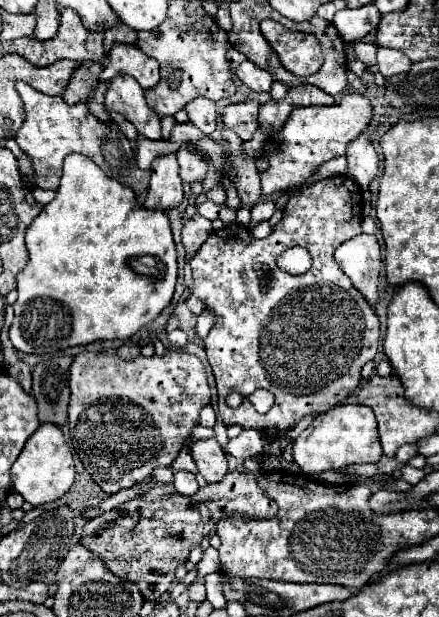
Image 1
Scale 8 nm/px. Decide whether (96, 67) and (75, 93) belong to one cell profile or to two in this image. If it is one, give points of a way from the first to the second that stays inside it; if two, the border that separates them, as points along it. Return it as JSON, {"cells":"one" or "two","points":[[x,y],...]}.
{"cells":"one","points":[[89,82]]}

